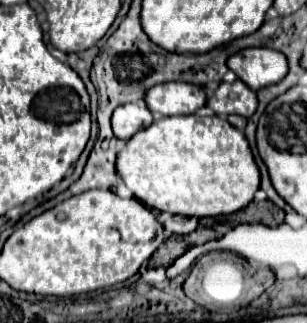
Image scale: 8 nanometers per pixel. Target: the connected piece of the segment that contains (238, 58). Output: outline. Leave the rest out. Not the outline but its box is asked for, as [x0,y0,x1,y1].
[228,47,288,91]

